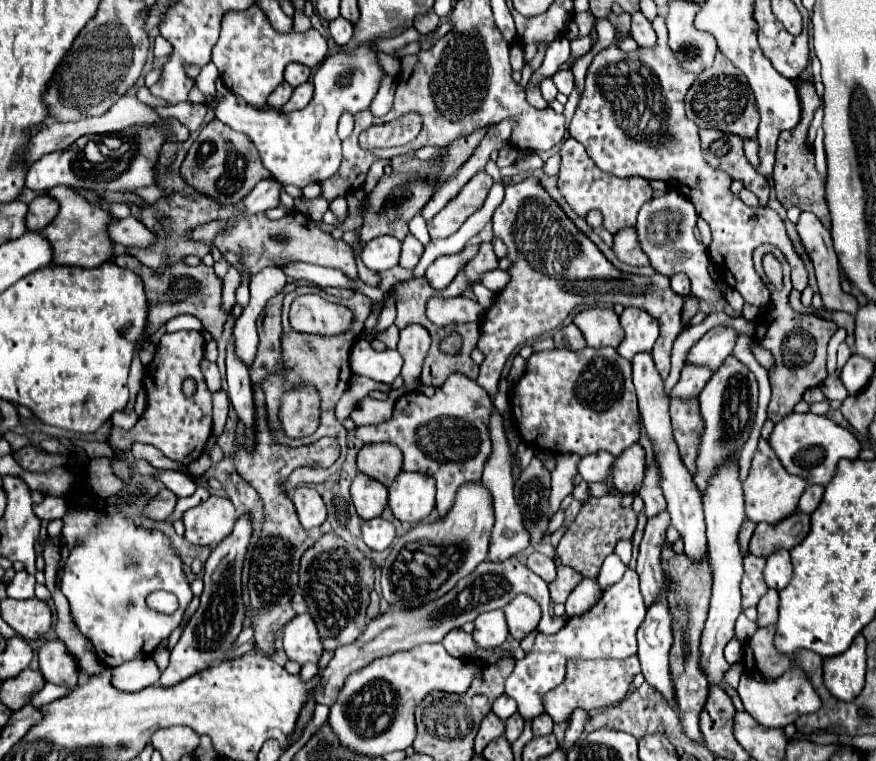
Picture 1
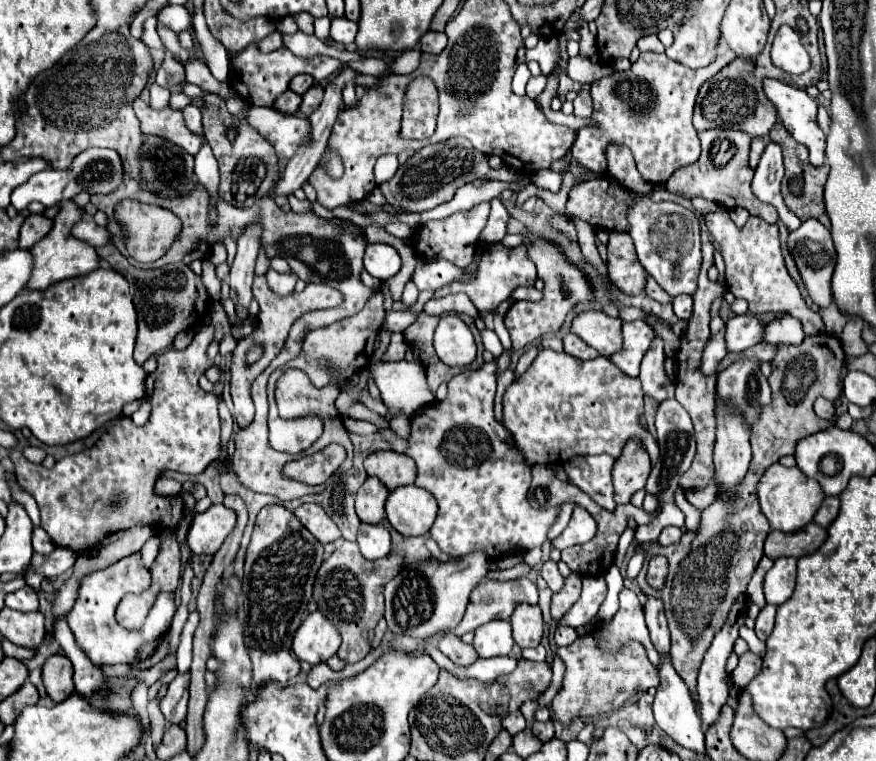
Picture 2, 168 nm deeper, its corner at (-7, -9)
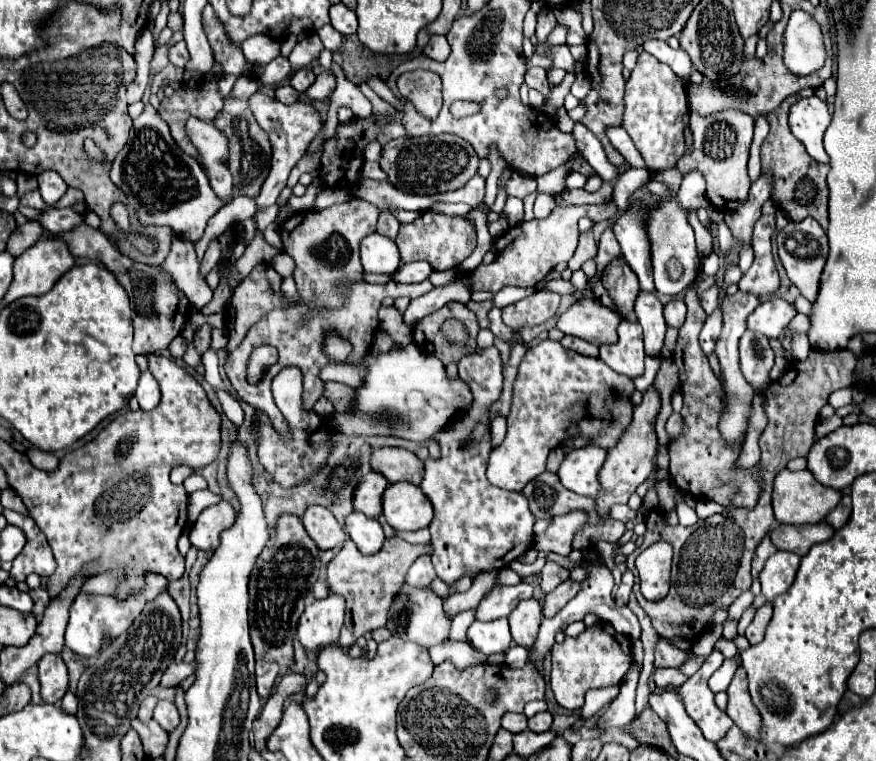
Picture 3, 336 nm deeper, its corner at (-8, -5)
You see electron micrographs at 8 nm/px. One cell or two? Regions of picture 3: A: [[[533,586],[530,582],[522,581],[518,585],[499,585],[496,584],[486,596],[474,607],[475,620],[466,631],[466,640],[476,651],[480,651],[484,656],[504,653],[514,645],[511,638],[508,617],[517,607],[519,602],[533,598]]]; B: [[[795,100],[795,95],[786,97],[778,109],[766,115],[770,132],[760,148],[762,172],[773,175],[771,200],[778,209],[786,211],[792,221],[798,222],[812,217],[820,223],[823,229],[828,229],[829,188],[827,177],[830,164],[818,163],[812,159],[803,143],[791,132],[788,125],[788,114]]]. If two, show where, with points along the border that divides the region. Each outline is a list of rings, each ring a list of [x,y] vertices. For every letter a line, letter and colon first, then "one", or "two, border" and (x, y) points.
A: two, border (507, 618), (499, 617), (488, 621), (475, 620)
B: one

